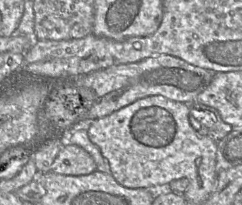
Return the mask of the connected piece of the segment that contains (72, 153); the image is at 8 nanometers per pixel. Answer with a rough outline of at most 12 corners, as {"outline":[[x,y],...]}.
{"outline":[[63,146],[51,167],[56,174],[88,175],[96,170],[90,154]]}

